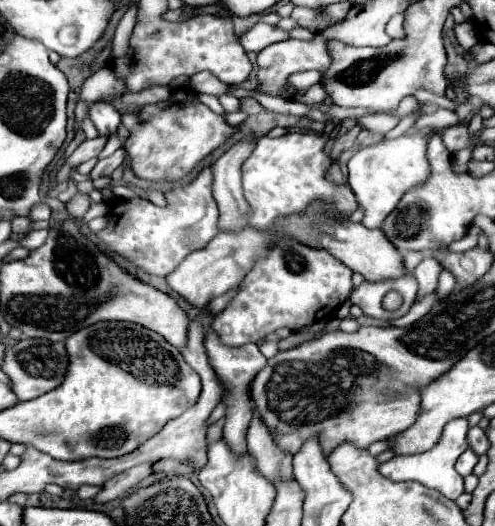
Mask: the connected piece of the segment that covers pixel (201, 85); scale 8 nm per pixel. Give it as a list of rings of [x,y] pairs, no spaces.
[[[201,71],[201,73],[195,73],[191,77],[191,89],[197,91],[197,93],[207,93],[207,95],[221,97],[221,95],[229,93],[230,86],[227,83],[223,83],[223,81],[219,81],[213,73]]]

